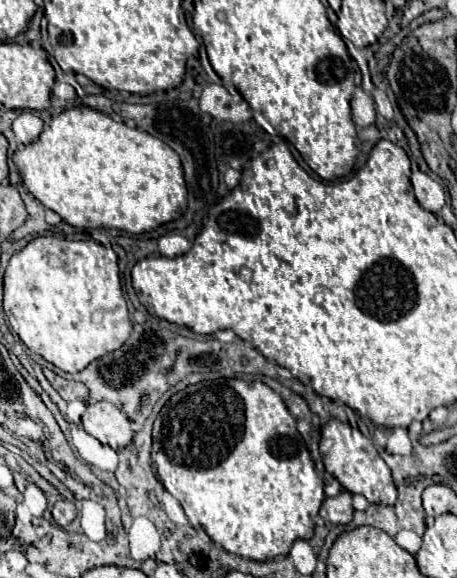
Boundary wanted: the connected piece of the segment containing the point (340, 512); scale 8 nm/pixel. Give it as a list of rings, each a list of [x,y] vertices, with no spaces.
[[[341,490],[333,498],[325,498],[321,504],[319,514],[329,524],[349,524],[353,520],[353,506],[351,506],[351,492]]]

